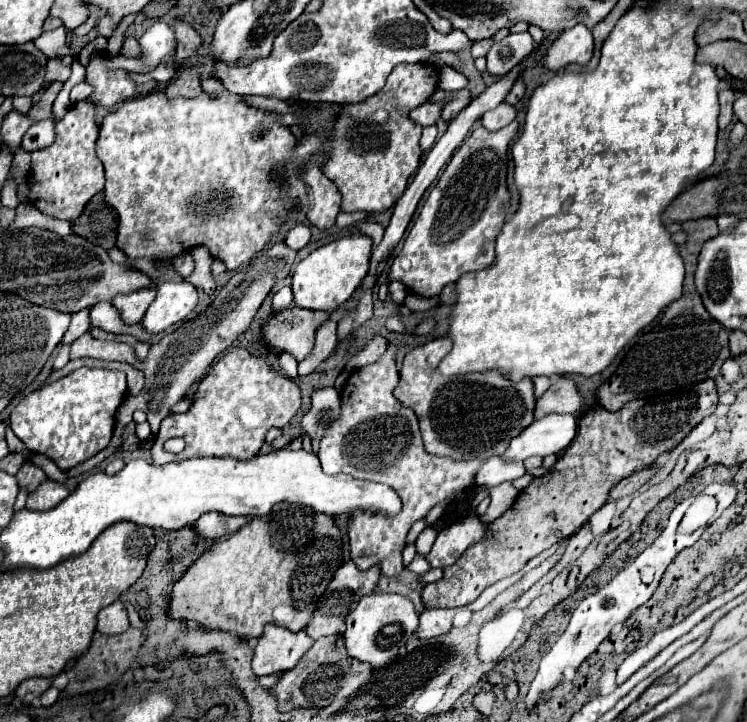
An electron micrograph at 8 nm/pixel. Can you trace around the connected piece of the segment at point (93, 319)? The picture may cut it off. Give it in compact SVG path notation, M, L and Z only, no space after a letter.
M98 302L96 306L90 308L90 326L102 328L102 330L112 332L112 334L132 334L142 342L150 340L150 336L144 334L144 328L140 324L138 326L126 326L120 320L116 308L112 304L108 304L108 302Z

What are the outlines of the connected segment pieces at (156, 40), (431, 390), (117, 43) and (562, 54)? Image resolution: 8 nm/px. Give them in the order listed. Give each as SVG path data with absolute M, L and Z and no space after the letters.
M162 20L154 22L146 30L146 34L140 38L140 46L144 50L142 58L124 58L124 56L108 58L106 68L150 72L164 60L168 60L172 66L176 66L176 36L168 22L162 22Z
M440 336L424 346L412 348L402 362L400 384L394 396L412 408L420 420L424 450L454 460L486 460L504 454L510 438L520 434L534 420L534 386L530 378L518 382L498 370L468 376L436 374L440 360L452 350L452 338Z
M137 13L130 14L120 22L118 28L114 31L113 35L108 38L108 53L112 56L116 56L120 53L122 42L124 40L124 33L126 32L127 28L134 22L137 17Z
M576 24L562 32L550 48L544 52L542 64L548 70L562 70L568 64L588 64L592 58L592 32L586 26Z

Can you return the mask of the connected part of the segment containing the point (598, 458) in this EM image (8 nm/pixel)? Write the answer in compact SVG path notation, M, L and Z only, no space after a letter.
M704 380L696 384L692 390L684 392L682 396L668 396L664 400L632 400L624 404L618 412L608 412L602 406L590 408L578 422L576 438L570 442L570 446L558 456L554 468L546 472L540 478L534 478L514 500L514 504L488 526L488 532L480 542L474 542L466 548L466 552L456 560L456 564L444 568L444 576L434 582L426 584L422 590L422 602L426 608L456 608L470 604L486 586L492 586L500 578L506 578L514 572L518 572L530 558L540 554L542 550L550 548L552 544L558 544L564 538L570 538L576 534L582 524L608 500L608 492L612 486L616 486L620 480L628 478L636 470L642 470L644 466L650 466L656 462L656 458L668 450L672 450L678 442L686 438L686 434L698 426L706 416L714 414L718 406L718 394L714 380Z

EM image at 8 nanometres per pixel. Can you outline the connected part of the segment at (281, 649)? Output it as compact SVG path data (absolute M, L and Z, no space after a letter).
M268 624L254 648L252 670L256 676L292 670L312 644L314 640L304 630L290 632L288 628Z

